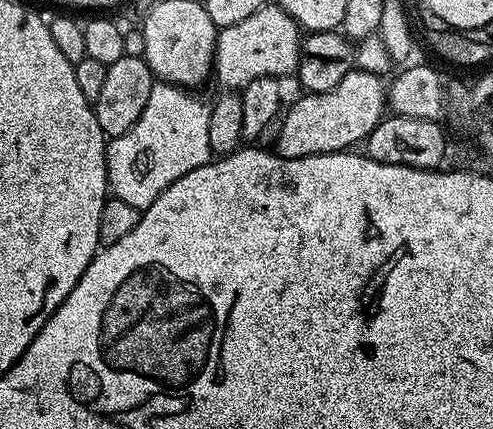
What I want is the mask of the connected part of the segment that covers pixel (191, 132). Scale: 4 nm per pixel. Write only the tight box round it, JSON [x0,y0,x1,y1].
[107,83,213,210]

